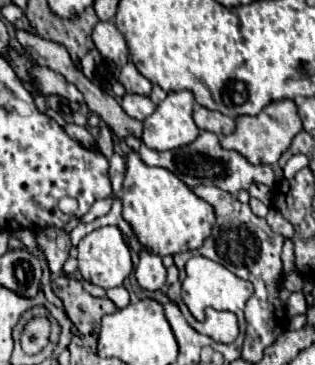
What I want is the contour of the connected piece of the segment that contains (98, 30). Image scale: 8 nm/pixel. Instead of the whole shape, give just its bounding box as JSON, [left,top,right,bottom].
[92,22,128,66]

